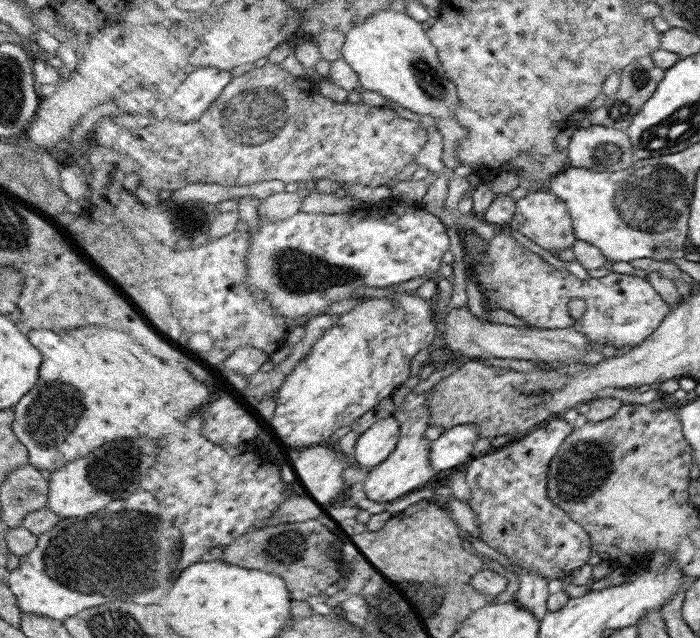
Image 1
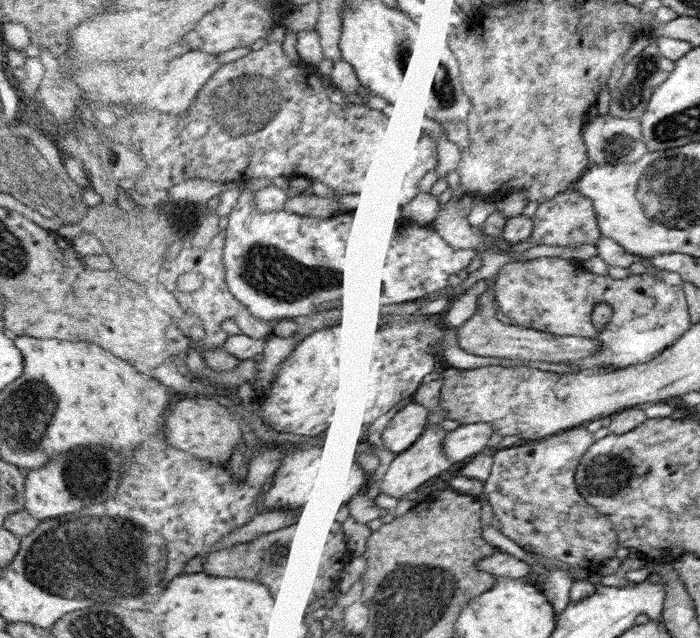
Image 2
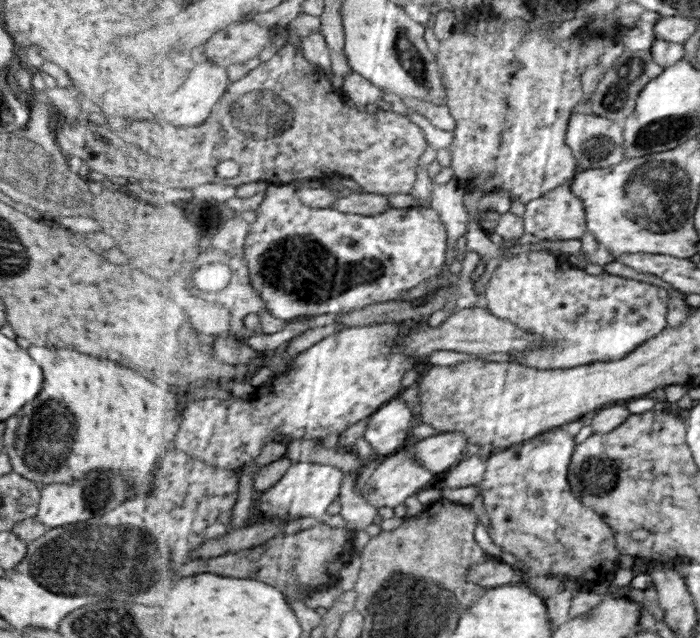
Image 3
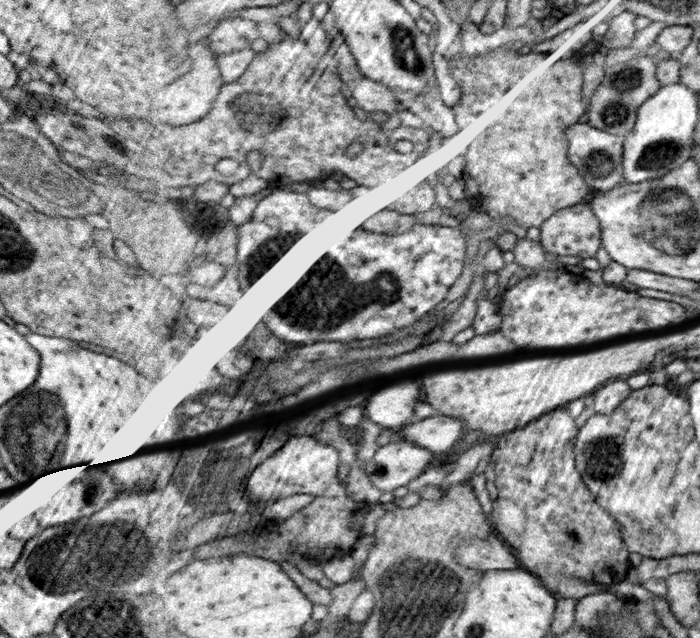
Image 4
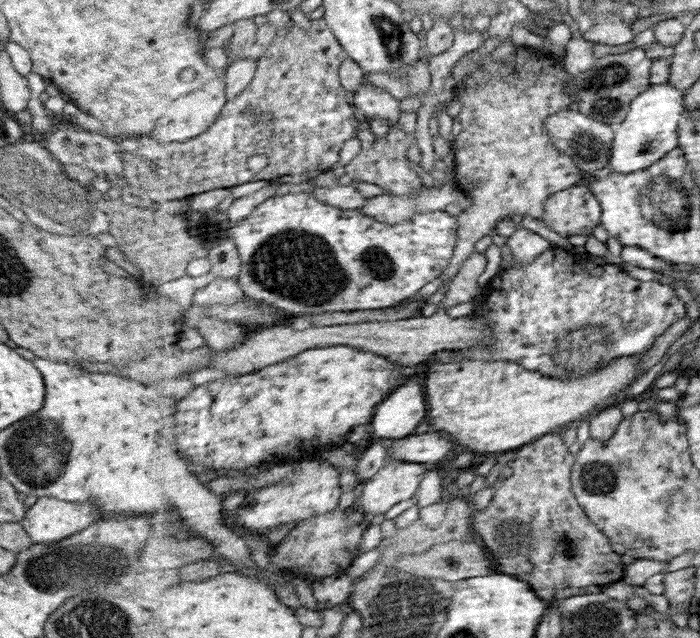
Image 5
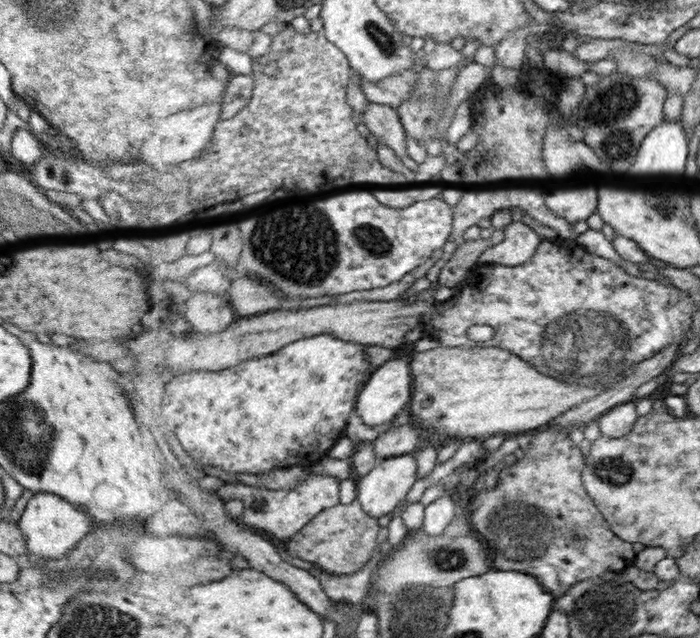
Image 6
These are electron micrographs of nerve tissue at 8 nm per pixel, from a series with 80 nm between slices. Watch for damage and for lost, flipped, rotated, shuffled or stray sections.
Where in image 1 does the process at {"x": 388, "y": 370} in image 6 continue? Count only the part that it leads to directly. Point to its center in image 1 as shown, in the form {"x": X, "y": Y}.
{"x": 377, "y": 444}

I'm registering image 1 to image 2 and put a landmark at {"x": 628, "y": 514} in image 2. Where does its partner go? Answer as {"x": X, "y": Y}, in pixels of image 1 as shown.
{"x": 602, "y": 517}

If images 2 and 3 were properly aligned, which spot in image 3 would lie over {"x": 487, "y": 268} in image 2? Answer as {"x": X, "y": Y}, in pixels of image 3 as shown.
{"x": 479, "y": 258}

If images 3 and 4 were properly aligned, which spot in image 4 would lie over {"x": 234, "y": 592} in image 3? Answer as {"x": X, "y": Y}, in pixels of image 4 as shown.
{"x": 238, "y": 574}

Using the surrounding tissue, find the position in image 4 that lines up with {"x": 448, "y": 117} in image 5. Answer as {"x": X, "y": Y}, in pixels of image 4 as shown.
{"x": 456, "y": 122}

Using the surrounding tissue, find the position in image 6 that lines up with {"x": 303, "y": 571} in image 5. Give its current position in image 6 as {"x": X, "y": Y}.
{"x": 319, "y": 567}

